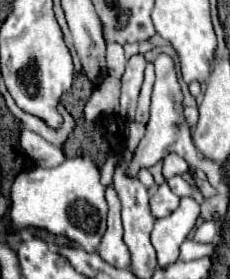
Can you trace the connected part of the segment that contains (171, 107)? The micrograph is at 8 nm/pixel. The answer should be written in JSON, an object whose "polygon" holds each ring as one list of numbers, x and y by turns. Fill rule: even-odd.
{"polygon":[[161,52,155,58,155,74,157,74,157,80,155,80,153,94,151,94,151,118,147,122,147,132,135,150,133,160,127,164,127,174,135,176,135,178,137,178,141,168,155,166,157,162,161,162,171,152,177,152,179,156,183,156,189,162,189,166,193,166,193,168,205,166,205,162,197,156,199,152,195,148,195,142,191,140,193,128,185,122,185,116,183,116,183,108,185,108,183,106,183,92,181,92,181,84,177,78,175,60,169,54]]}

